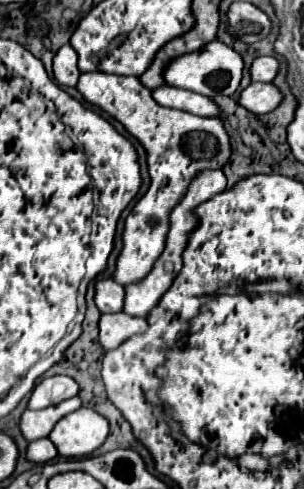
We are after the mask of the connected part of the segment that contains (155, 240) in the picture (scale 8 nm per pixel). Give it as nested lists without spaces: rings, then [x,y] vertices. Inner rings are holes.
[[[81,74],[77,90],[89,104],[99,106],[103,112],[119,120],[129,134],[133,134],[147,150],[147,166],[151,176],[151,186],[145,196],[135,204],[133,212],[125,220],[123,232],[123,252],[117,258],[117,270],[113,280],[129,286],[141,282],[149,270],[153,270],[157,258],[165,250],[169,234],[169,218],[177,202],[185,196],[189,182],[205,170],[221,170],[231,160],[231,140],[219,118],[201,118],[183,110],[159,106],[151,90],[141,86],[136,76],[117,74]]]

